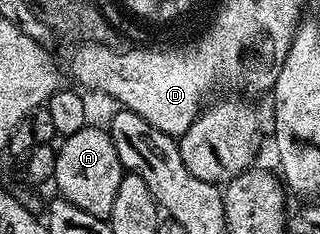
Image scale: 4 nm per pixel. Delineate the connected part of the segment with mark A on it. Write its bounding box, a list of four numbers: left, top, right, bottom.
[52,126,124,218]

